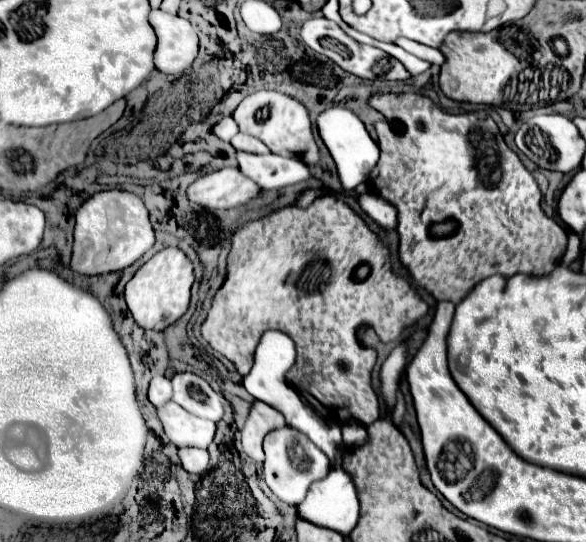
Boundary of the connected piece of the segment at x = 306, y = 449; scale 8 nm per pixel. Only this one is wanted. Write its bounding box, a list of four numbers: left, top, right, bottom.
[263,427,331,505]

